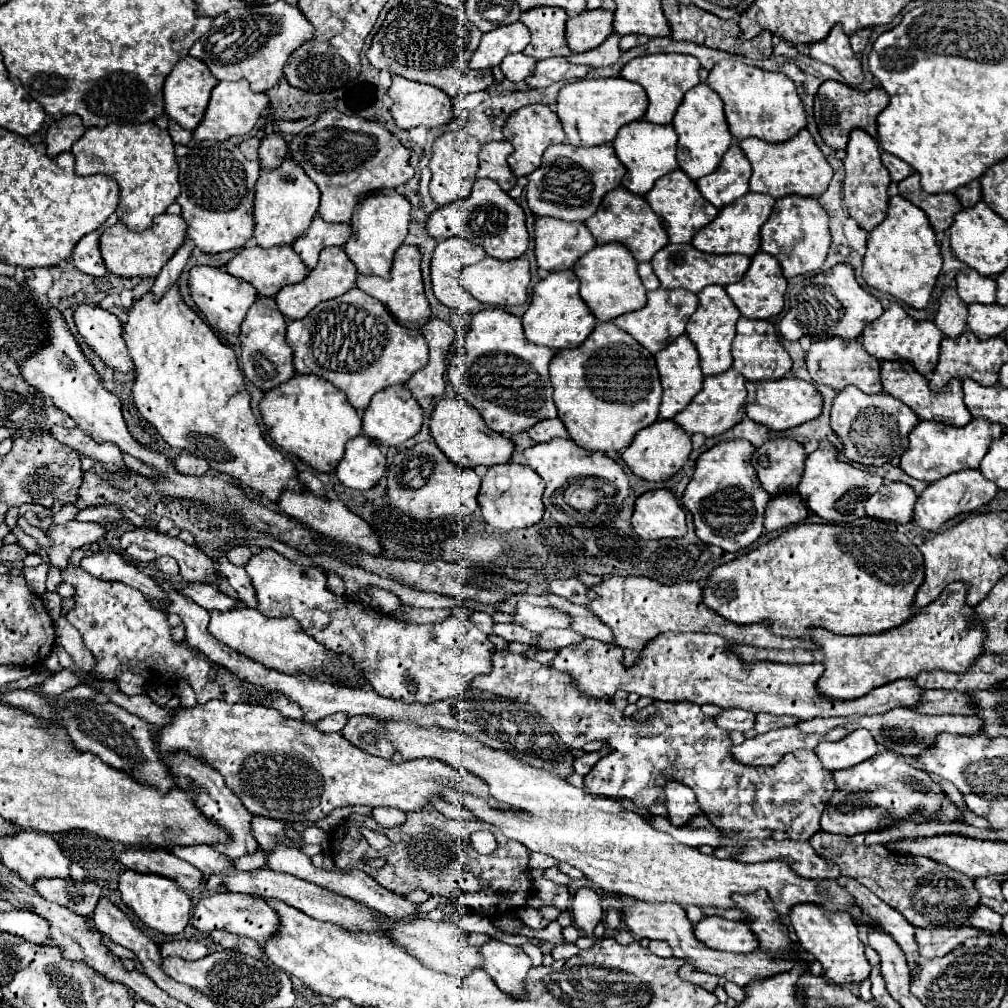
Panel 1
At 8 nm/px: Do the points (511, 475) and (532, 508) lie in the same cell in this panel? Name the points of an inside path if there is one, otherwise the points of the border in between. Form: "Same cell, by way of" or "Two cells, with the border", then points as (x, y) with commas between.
Same cell, by way of (527, 501)

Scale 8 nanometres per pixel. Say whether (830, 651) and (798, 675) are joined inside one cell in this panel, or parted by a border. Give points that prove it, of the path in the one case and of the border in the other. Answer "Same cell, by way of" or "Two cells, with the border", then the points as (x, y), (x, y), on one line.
Two cells, with the border (761, 662), (771, 661), (794, 665), (822, 664), (824, 672), (816, 681), (816, 689), (821, 696), (833, 699)

